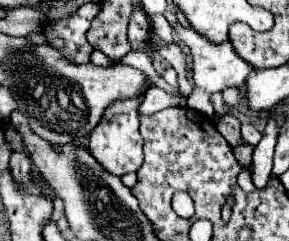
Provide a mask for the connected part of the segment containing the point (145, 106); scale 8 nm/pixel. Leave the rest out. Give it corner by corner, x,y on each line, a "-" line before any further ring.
152,86
148,90
148,94
144,96
144,100
140,102
138,112
140,114
154,114
154,112
164,110
168,106
180,106
180,108
184,108
186,106
186,98
182,98
182,96
170,96
166,90
162,90
158,86

